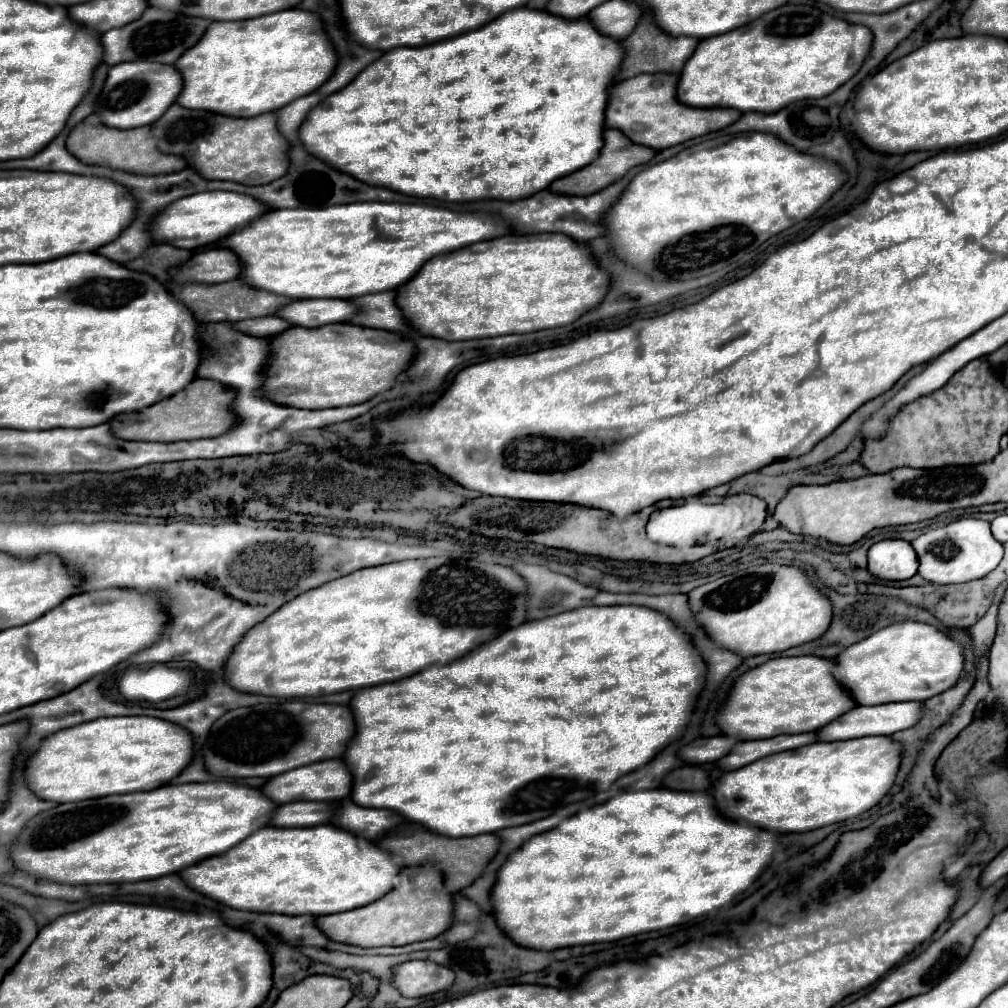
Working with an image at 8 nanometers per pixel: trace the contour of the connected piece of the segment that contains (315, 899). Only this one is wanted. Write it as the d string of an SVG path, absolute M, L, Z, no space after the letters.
M316 825L304 829L264 827L244 839L244 843L238 843L238 847L228 849L224 855L208 857L202 863L180 871L180 877L194 891L232 909L280 915L292 915L292 911L300 911L300 915L323 916L350 911L352 907L362 907L364 903L384 897L394 887L398 871L402 869L398 867L396 859L378 849L374 843L360 839L354 833L340 831L332 825Z

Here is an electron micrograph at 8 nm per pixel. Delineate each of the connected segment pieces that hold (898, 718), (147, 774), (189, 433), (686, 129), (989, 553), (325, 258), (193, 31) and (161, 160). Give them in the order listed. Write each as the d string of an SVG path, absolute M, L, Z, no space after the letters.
M886 703L886 705L874 705L874 707L854 707L852 711L840 715L840 719L834 719L828 723L828 727L822 727L816 731L818 741L846 741L846 739L858 739L868 735L892 735L896 731L908 729L918 723L922 713L920 703Z
M102 717L88 723L80 723L68 729L60 729L44 737L40 749L26 761L24 783L44 801L68 803L84 801L100 795L152 791L174 779L192 759L192 737L186 729L156 717Z
M194 379L188 383L180 395L174 393L142 411L128 411L112 417L110 433L124 441L188 441L202 437L218 437L234 425L234 415L230 413L230 403L234 393L212 379Z
M656 73L656 75L636 75L632 79L620 81L610 89L608 105L606 105L606 121L608 129L620 129L632 143L662 151L672 145L684 143L688 139L720 131L732 125L742 113L736 109L694 109L676 101L676 83L678 75Z
M958 519L944 527L926 531L912 541L912 547L918 559L922 561L918 567L918 573L926 581L938 583L938 585L982 579L992 569L996 569L996 565L1002 559L1002 543L998 543L992 537L990 523L982 519Z
M350 203L324 209L270 209L252 219L244 229L220 239L218 247L226 247L236 253L242 267L240 279L254 289L272 291L286 297L294 295L292 299L352 299L350 295L332 293L368 295L386 289L392 291L410 281L428 259L502 235L508 235L508 225L500 223L500 219L492 219L492 215L454 213L422 203Z
M148 7L140 19L128 23L126 27L112 29L100 37L100 43L104 47L102 59L110 67L122 61L156 61L156 63L170 65L188 47L194 47L200 41L200 37L204 35L210 23L212 23L210 19L188 19L184 15L172 15L170 11L156 11L154 7Z
M96 115L86 117L82 123L78 123L68 139L66 139L66 149L82 163L88 165L108 165L112 169L122 169L128 173L138 173L138 175L168 175L176 173L186 167L186 161L176 155L164 155L156 151L156 145L152 143L150 137L150 127L136 127L128 131L112 131L110 127L104 127Z

